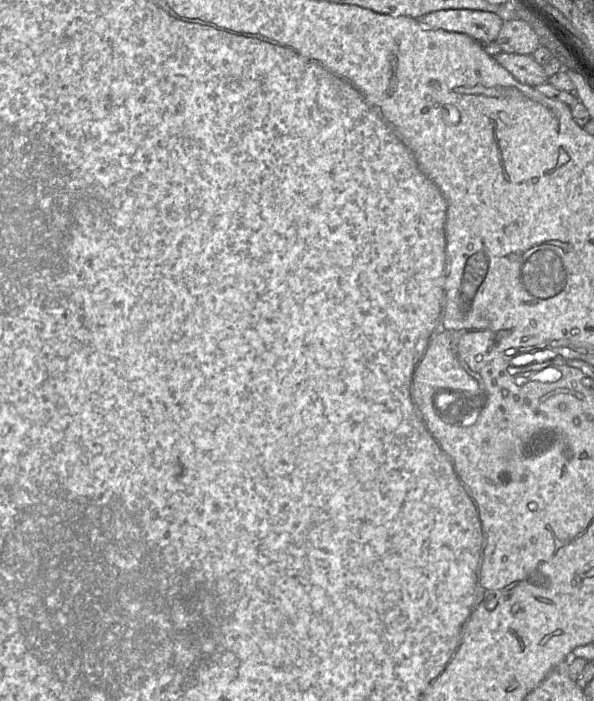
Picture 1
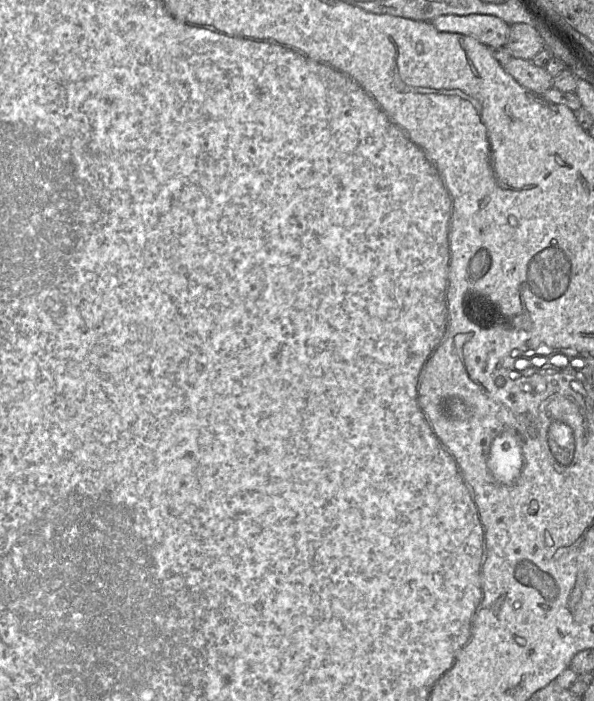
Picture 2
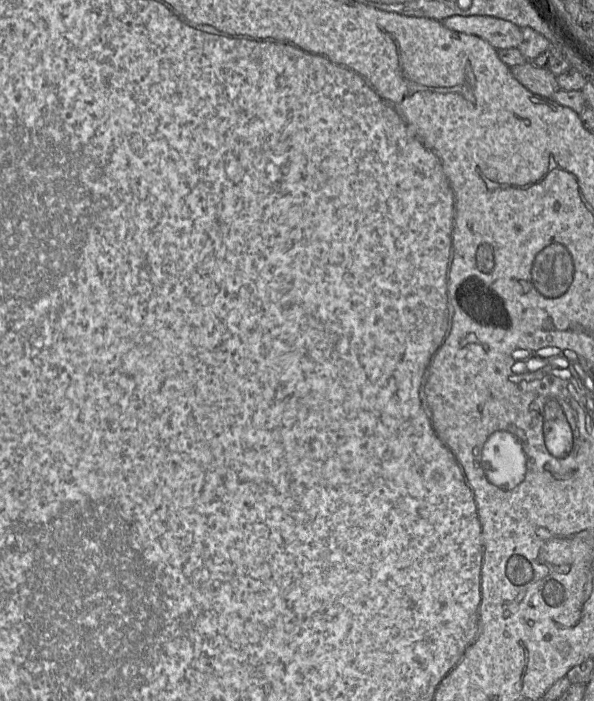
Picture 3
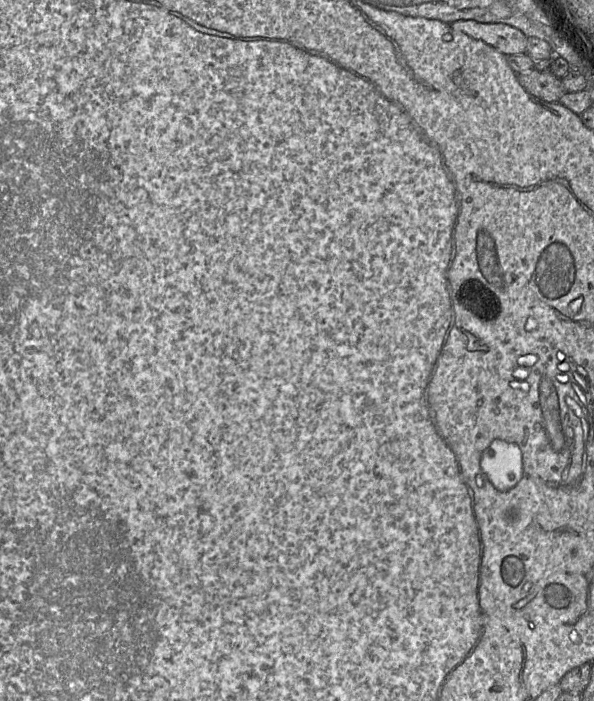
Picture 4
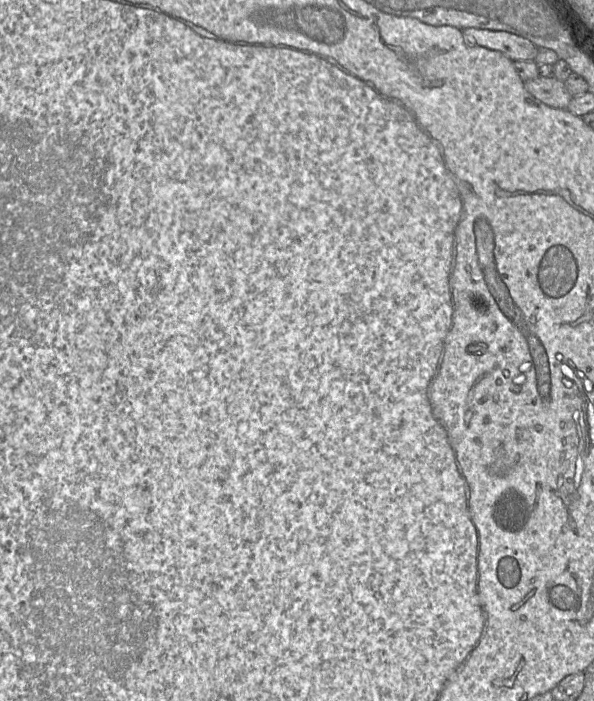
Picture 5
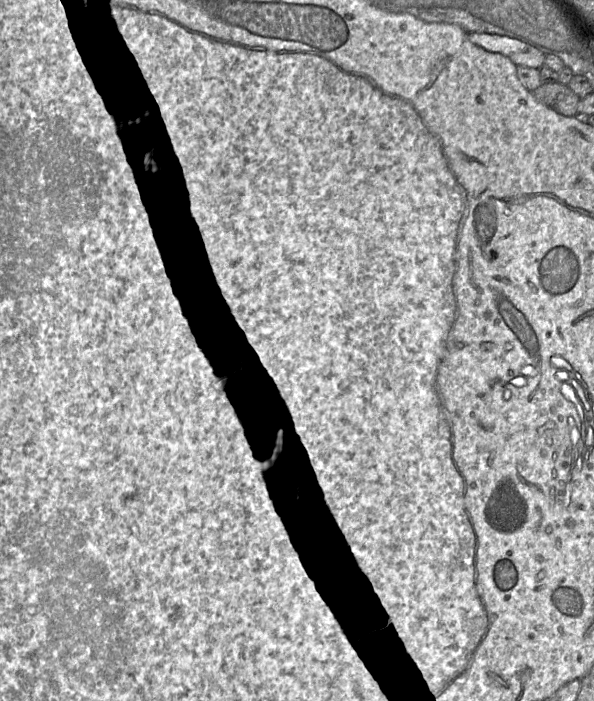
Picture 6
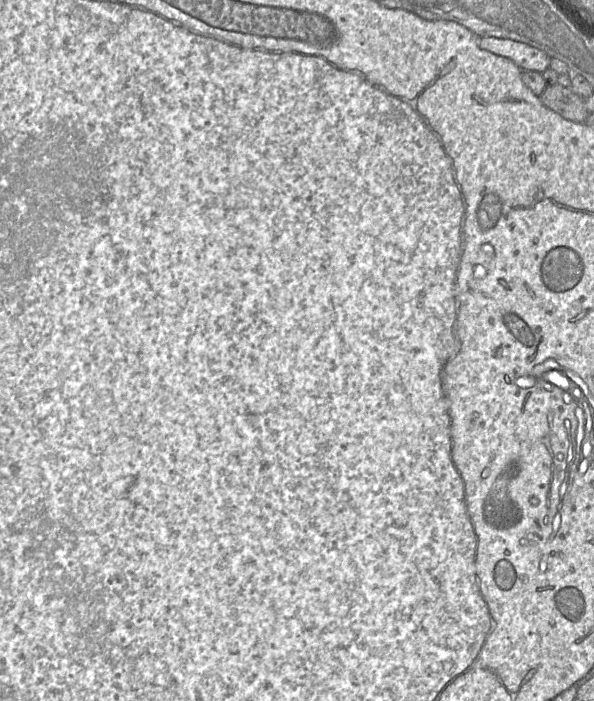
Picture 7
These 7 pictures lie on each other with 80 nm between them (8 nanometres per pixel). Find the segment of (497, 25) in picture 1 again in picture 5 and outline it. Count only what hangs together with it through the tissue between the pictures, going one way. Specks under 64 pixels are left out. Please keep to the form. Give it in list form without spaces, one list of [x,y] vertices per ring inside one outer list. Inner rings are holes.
[[[467,28],[462,35],[467,44],[501,52],[513,61],[531,61],[538,48],[528,39],[506,31]]]

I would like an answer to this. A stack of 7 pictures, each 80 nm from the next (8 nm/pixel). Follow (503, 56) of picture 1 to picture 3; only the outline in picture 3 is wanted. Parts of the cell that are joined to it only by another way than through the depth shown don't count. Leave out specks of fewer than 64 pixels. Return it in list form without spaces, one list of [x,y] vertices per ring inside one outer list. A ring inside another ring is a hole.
[[[532,62],[511,67],[514,78],[537,96],[551,98],[559,89],[557,77],[549,70],[536,67]]]

